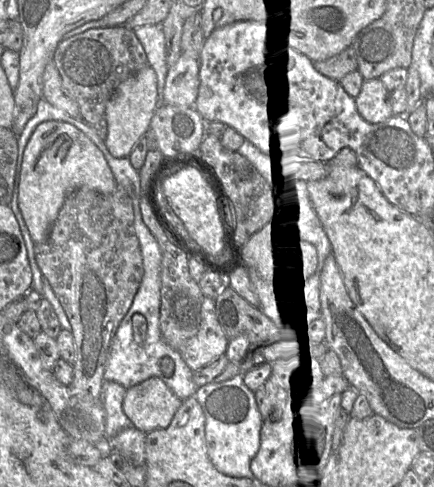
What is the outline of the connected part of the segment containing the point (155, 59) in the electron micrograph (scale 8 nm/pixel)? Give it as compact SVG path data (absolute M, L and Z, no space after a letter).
M144 25L133 29L141 42L148 60L148 64L157 75L159 105L162 102L168 65L166 62L165 36L161 25Z

